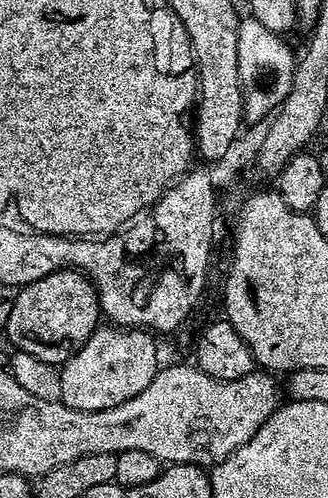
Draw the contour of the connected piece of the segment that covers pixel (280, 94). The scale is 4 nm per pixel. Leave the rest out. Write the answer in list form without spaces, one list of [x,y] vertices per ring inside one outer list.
[[[253,17],[241,20],[238,24],[236,55],[247,124],[258,123],[262,118],[265,120],[271,113],[277,112],[292,89],[296,51],[286,41],[283,36],[264,29],[264,25],[260,25],[260,21]]]

